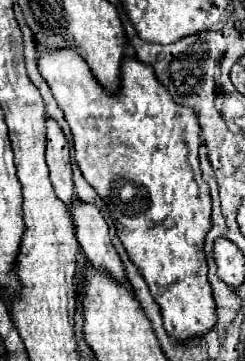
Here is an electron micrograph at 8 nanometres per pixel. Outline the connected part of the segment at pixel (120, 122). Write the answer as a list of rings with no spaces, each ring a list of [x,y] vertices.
[[[38,50],[38,68],[48,82],[54,100],[64,112],[74,136],[74,158],[84,180],[100,194],[116,224],[128,256],[144,276],[154,300],[162,308],[164,328],[176,342],[202,338],[216,326],[216,302],[208,282],[204,238],[212,226],[212,200],[198,164],[200,124],[196,112],[172,102],[172,96],[156,80],[150,66],[126,58],[118,94],[108,94],[92,76],[88,64],[74,50]]]

